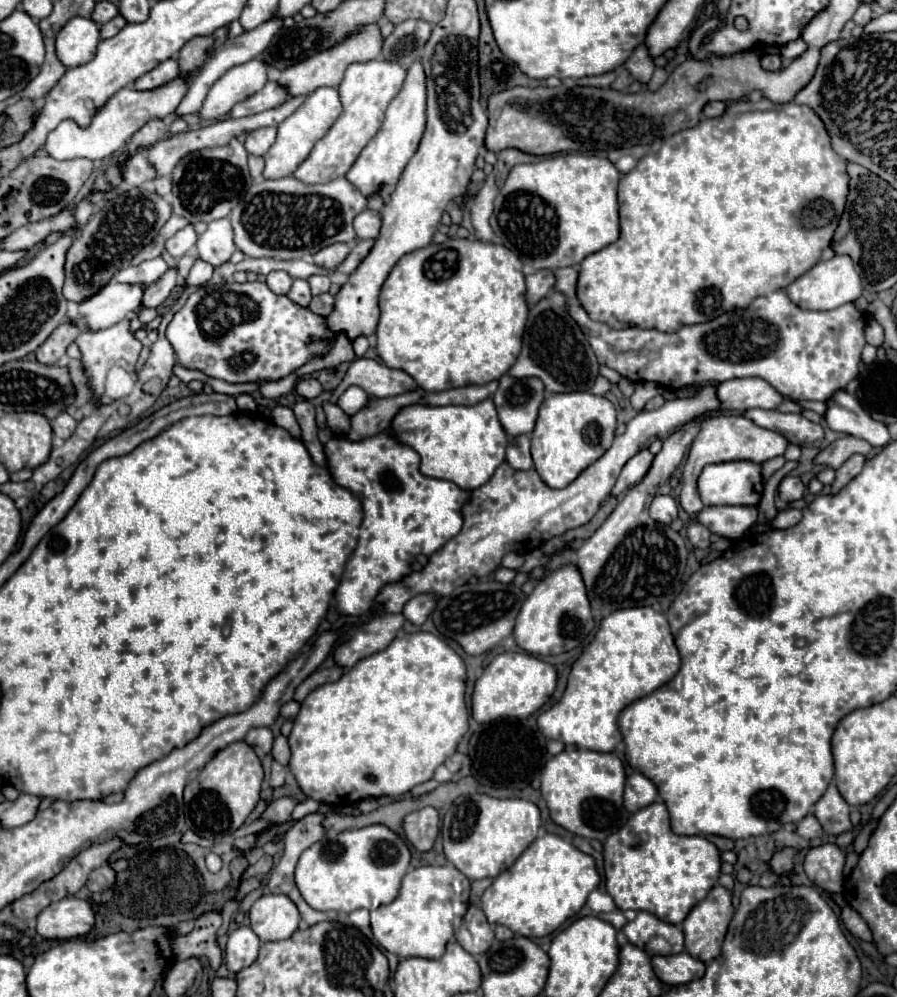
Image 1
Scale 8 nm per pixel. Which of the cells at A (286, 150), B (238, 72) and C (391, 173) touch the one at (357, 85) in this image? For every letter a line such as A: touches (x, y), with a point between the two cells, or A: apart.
A: touches (313, 146)
B: apart
C: touches (380, 125)

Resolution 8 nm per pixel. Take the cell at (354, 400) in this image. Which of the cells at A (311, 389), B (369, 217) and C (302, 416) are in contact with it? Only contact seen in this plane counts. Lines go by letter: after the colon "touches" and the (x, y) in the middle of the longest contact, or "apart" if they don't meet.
A: apart
B: apart
C: apart

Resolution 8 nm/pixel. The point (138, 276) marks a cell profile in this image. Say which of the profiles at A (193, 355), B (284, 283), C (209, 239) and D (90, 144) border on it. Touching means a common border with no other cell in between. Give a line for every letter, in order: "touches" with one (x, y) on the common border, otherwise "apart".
A: apart
B: apart
C: apart
D: apart

